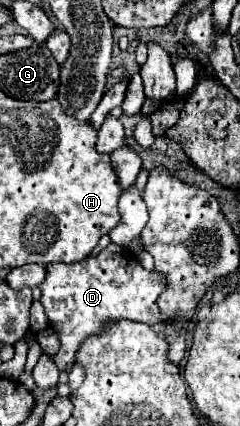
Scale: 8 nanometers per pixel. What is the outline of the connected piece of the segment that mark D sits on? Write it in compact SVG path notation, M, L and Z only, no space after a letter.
M109 243L97 257L79 263L51 263L41 283L41 303L49 319L49 327L57 333L61 349L51 357L59 371L75 363L75 351L83 343L85 333L99 331L103 319L135 319L141 323L157 323L161 319L157 297L165 289L165 277L159 271L147 271L139 259L125 247Z

